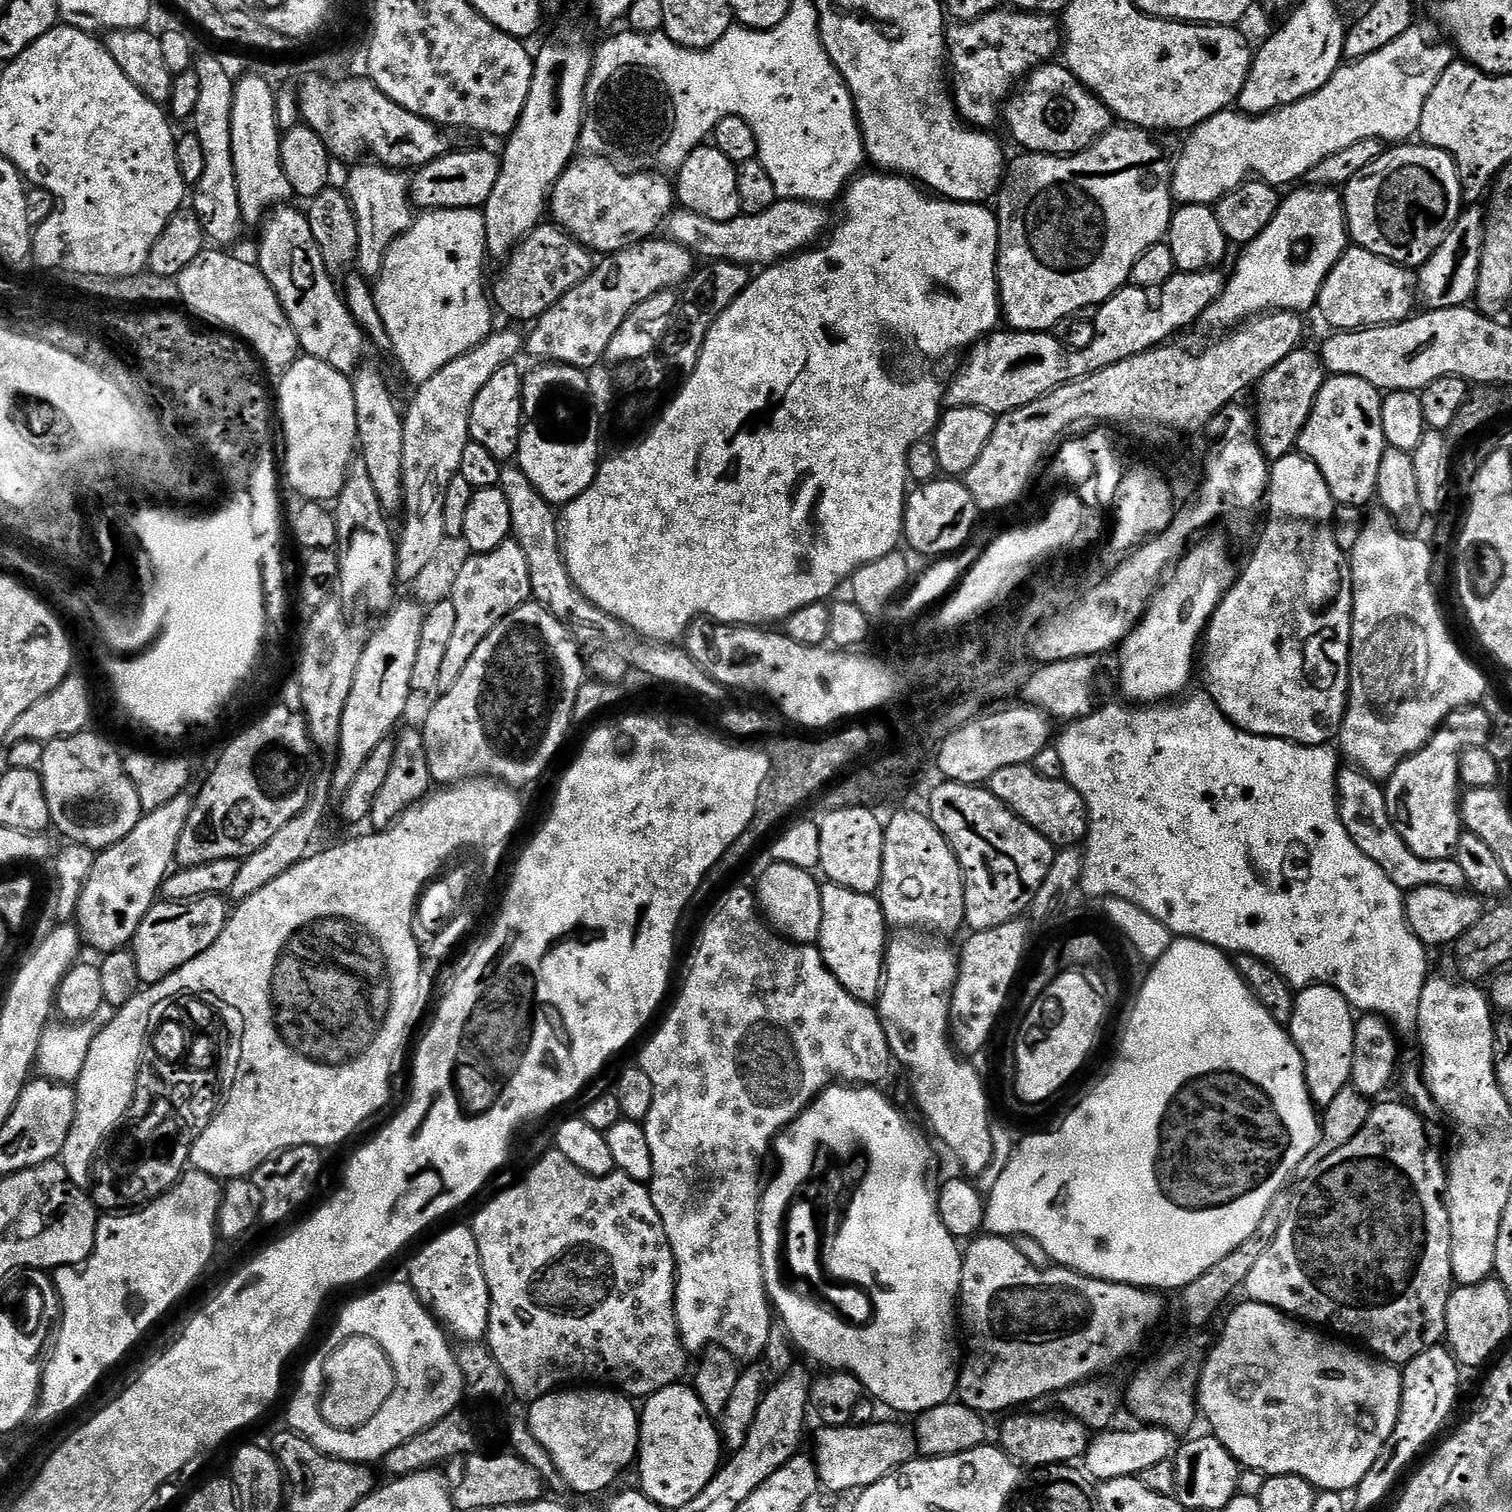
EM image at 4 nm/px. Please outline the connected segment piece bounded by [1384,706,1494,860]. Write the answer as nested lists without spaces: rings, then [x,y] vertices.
[[[1484,706],[1459,708],[1454,714],[1447,716],[1443,726],[1430,738],[1430,742],[1422,750],[1408,756],[1394,770],[1394,774],[1386,782],[1384,797],[1386,810],[1398,830],[1398,834],[1418,854],[1418,858],[1427,860],[1447,860],[1455,853],[1462,835],[1460,819],[1460,801],[1462,785],[1460,782],[1460,757],[1468,748],[1483,748],[1488,743],[1488,735],[1492,729],[1493,713],[1488,713]]]

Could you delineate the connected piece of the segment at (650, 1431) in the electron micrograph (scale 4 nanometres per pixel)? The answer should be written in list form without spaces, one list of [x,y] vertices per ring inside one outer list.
[[[684,1382],[658,1390],[643,1404],[639,1413],[639,1487],[661,1509],[678,1510],[698,1498],[722,1467],[722,1437],[718,1424],[706,1406],[702,1406],[696,1389]]]

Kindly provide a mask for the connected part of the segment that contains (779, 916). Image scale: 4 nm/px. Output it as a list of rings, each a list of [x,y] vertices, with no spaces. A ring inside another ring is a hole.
[[[769,863],[769,868],[760,876],[760,885],[755,885],[754,895],[763,919],[779,935],[797,943],[815,945],[822,930],[821,881],[815,880],[807,868],[789,864]]]

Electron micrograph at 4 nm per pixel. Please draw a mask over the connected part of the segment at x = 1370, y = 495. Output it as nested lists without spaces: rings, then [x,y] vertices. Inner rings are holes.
[[[1329,375],[1318,394],[1314,410],[1302,430],[1298,451],[1301,456],[1310,458],[1322,470],[1337,505],[1349,504],[1363,509],[1364,504],[1370,503],[1371,500],[1373,503],[1378,486],[1378,468],[1382,466],[1382,454],[1386,447],[1382,430],[1383,401],[1381,389],[1362,378]]]

